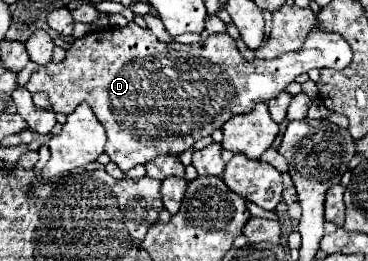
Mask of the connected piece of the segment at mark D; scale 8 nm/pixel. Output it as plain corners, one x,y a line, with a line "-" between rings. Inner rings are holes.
129,23
121,29
99,29
85,35
83,39
75,39
73,45
65,51
65,59
61,63
39,67
37,71
33,71
25,87
31,93
47,93
55,113
69,115
79,103
85,101
107,131
105,153
111,157
113,163
117,163
121,171
127,171
135,165
145,165
157,155
181,155
183,151
191,149
197,139
211,135
215,129
221,129
223,123
229,121
233,115
249,113
255,103
277,97
301,73
323,67
341,71
347,67
349,61
349,43
341,35
325,33
321,29
311,29
299,51
283,53
275,59
245,61
239,55
235,41
227,33
209,35
195,45
165,45
157,41
157,37
149,29
143,29
137,23

